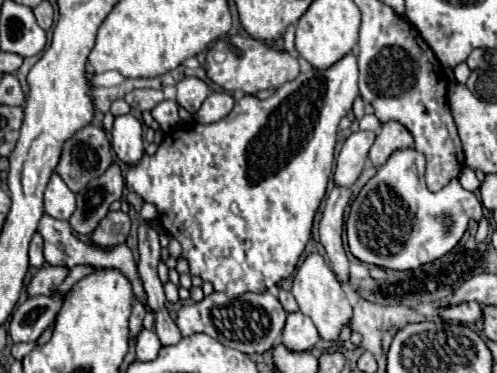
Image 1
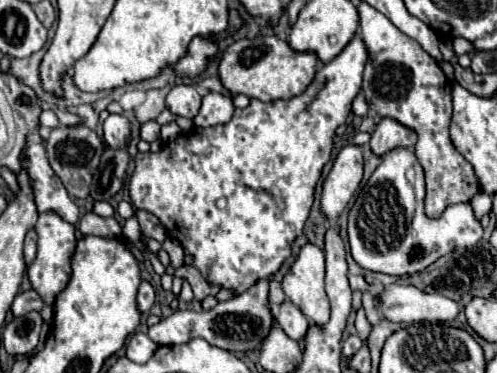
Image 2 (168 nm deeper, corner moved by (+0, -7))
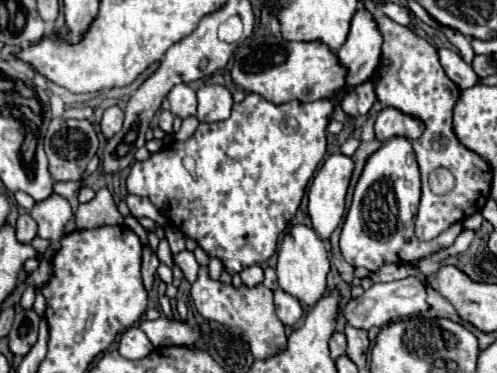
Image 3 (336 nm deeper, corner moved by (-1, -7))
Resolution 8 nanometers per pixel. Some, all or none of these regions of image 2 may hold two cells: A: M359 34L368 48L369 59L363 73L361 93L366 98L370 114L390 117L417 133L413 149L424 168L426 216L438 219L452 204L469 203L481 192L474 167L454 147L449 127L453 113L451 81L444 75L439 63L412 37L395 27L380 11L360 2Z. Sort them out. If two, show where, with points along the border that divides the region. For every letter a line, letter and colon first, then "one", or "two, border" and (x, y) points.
A: one

